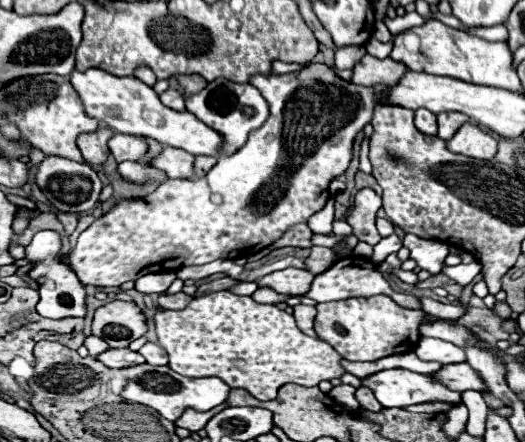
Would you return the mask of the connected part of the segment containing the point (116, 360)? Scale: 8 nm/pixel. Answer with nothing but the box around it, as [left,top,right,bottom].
[96,349,144,367]

